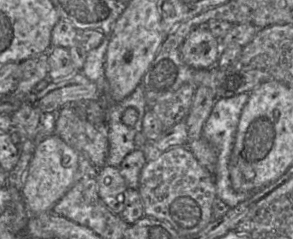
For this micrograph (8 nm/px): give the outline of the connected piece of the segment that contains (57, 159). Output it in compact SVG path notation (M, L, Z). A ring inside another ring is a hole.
M51 135L35 148L28 174L21 190L31 214L51 212L55 204L79 179L79 153L57 135Z

